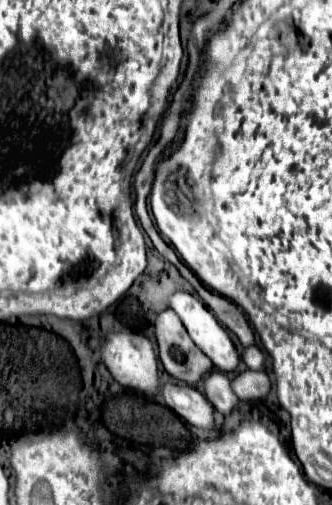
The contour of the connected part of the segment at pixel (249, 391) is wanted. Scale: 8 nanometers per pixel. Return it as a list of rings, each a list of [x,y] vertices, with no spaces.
[[[244,370],[230,382],[230,386],[240,400],[260,400],[270,392],[268,374],[262,370]]]

